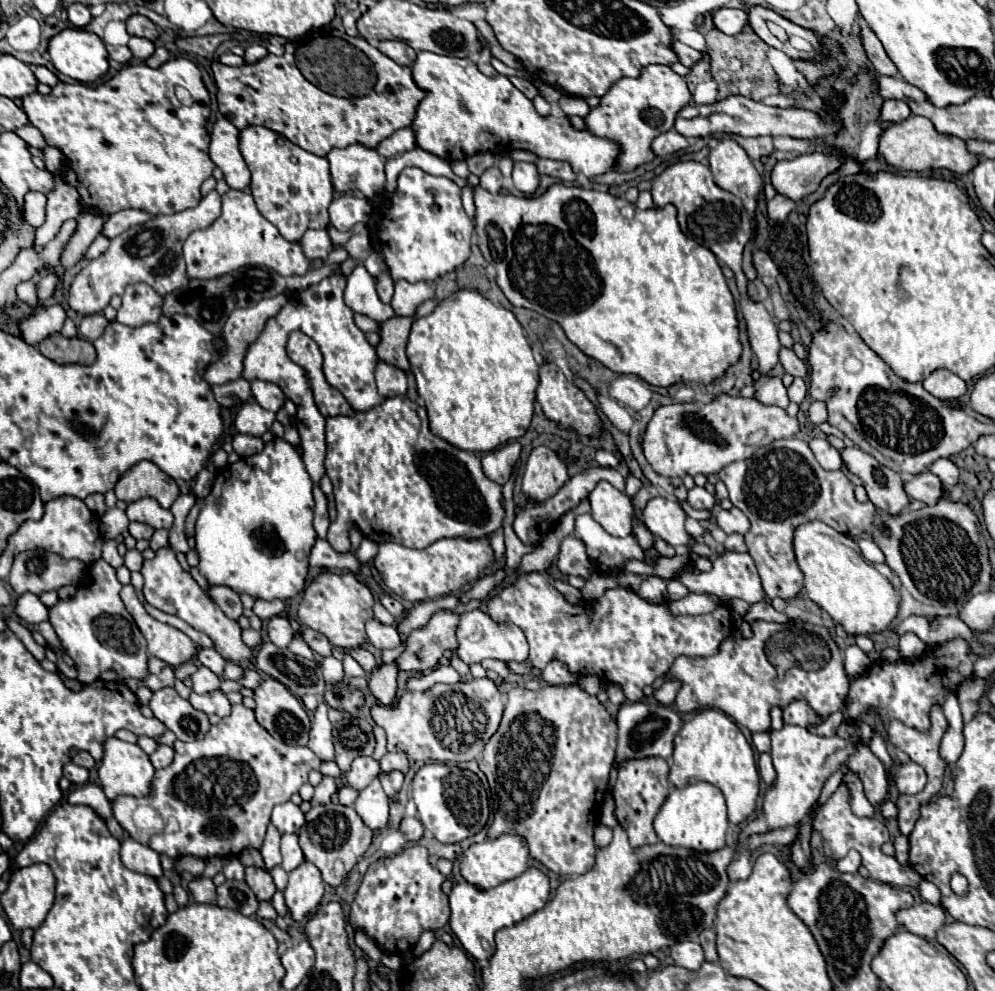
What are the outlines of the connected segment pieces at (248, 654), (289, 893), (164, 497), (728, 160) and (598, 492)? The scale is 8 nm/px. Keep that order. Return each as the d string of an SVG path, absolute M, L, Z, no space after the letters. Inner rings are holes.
M159 548L155 552L155 558L153 560L145 560L143 562L143 568L141 568L141 574L145 578L145 586L143 586L143 594L145 594L145 600L167 612L167 614L173 614L173 616L179 616L181 620L185 620L189 626L193 626L195 630L207 634L213 644L215 644L215 650L229 662L235 662L235 664L243 664L243 662L249 662L253 658L253 650L241 640L241 628L235 620L227 618L223 614L223 610L213 602L209 600L207 592L193 580L193 576L189 572L185 572L175 556L175 552L171 548Z
M311 862L299 864L289 872L289 884L283 894L291 918L295 922L307 920L323 902L323 880L319 870Z
M143 460L119 478L119 482L115 484L115 496L127 504L143 496L151 496L163 508L171 508L171 504L179 496L179 488L175 480L161 472L155 464Z
M731 138L721 140L709 154L709 168L715 184L735 196L739 196L749 214L757 208L757 196L761 194L761 176L745 150Z
M599 482L587 498L591 504L591 516L605 528L605 532L617 538L625 538L631 534L631 498L627 498L607 482Z

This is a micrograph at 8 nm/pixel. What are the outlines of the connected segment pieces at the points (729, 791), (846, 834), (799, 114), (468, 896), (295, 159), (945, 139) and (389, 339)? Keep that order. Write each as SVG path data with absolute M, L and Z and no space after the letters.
M705 708L697 712L695 718L685 722L675 736L669 782L673 786L687 786L699 780L705 780L723 792L731 824L741 824L753 814L759 796L759 772L755 766L753 748L737 724L721 710Z
M845 786L837 788L835 794L817 810L815 820L813 820L813 828L823 834L823 852L825 852L827 858L841 860L853 848L853 850L857 850L861 854L863 866L869 870L873 880L879 880L879 882L885 882L885 884L891 884L891 886L909 886L909 888L917 888L919 886L921 876L915 870L903 872L901 864L893 856L885 856L881 852L881 844L891 840L885 824L879 824L875 818L857 818L851 812L849 794L847 794Z
M729 96L715 104L697 106L687 104L675 120L675 130L685 136L709 136L709 134L737 134L737 136L791 136L791 138L815 138L815 136L831 136L831 124L823 124L819 116L813 112L803 112L797 108L769 108L753 102L745 96Z
M527 868L527 872L523 872L515 880L507 880L495 888L477 888L461 880L453 886L449 894L449 908L451 908L449 926L469 956L473 956L475 960L485 960L491 958L495 952L493 936L497 930L513 926L523 918L543 910L547 900L549 900L549 878L537 868Z
M263 126L239 130L239 148L251 170L251 190L259 212L291 242L301 240L307 230L329 226L327 208L333 200L327 158L305 152L303 148L281 142L275 132Z
M909 116L901 124L891 124L889 128L885 128L879 138L877 156L885 158L885 162L897 170L925 172L933 168L947 168L957 174L967 174L979 160L977 156L971 156L967 152L963 140L935 132L931 120L927 120L925 116Z
M391 318L385 320L379 326L379 344L375 346L377 356L393 366L403 368L405 372L409 372L409 362L405 356L405 346L407 346L407 336L411 330L413 320L411 318Z

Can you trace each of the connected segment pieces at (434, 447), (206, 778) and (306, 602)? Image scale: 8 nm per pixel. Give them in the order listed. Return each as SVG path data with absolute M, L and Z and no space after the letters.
M393 396L387 398L383 404L367 410L367 412L357 412L353 416L331 416L327 418L327 458L325 458L325 468L327 468L327 476L331 478L333 484L333 496L335 496L335 504L337 504L337 516L329 526L329 534L327 534L327 542L337 550L337 552L347 552L351 548L349 542L349 532L351 528L359 528L363 532L365 538L381 544L381 542L397 542L403 544L407 548L427 548L431 546L435 540L439 538L453 538L453 536L463 536L463 538L479 538L479 536L487 536L491 532L495 532L497 528L501 528L505 510L503 510L503 496L501 496L501 486L487 480L487 476L483 476L481 470L481 460L473 454L473 452L465 452L459 450L455 446L451 446L449 442L445 442L443 438L435 436L429 430L429 422L427 422L427 412L425 408L421 408L419 404L411 402L407 396Z
M233 704L231 714L221 718L217 726L211 726L203 740L175 742L173 750L173 762L167 768L155 770L151 792L147 796L117 796L109 800L115 820L129 832L131 838L135 838L135 810L139 806L149 808L153 812L151 822L147 822L151 828L141 828L147 836L147 846L157 854L167 854L173 860L185 854L199 856L203 860L211 856L237 856L243 848L261 848L273 806L287 802L291 794L299 792L301 784L307 782L307 774L321 764L315 752L307 746L277 742L263 726L257 724L253 710L243 704Z
M321 572L303 594L299 604L301 624L323 632L337 648L355 648L367 642L365 622L373 618L373 594L351 572Z

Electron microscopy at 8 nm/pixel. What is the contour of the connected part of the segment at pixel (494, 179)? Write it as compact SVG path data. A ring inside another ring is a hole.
M487 168L487 170L481 174L481 186L483 186L485 190L489 190L491 194L501 192L501 182L503 182L503 176L501 176L499 168Z

